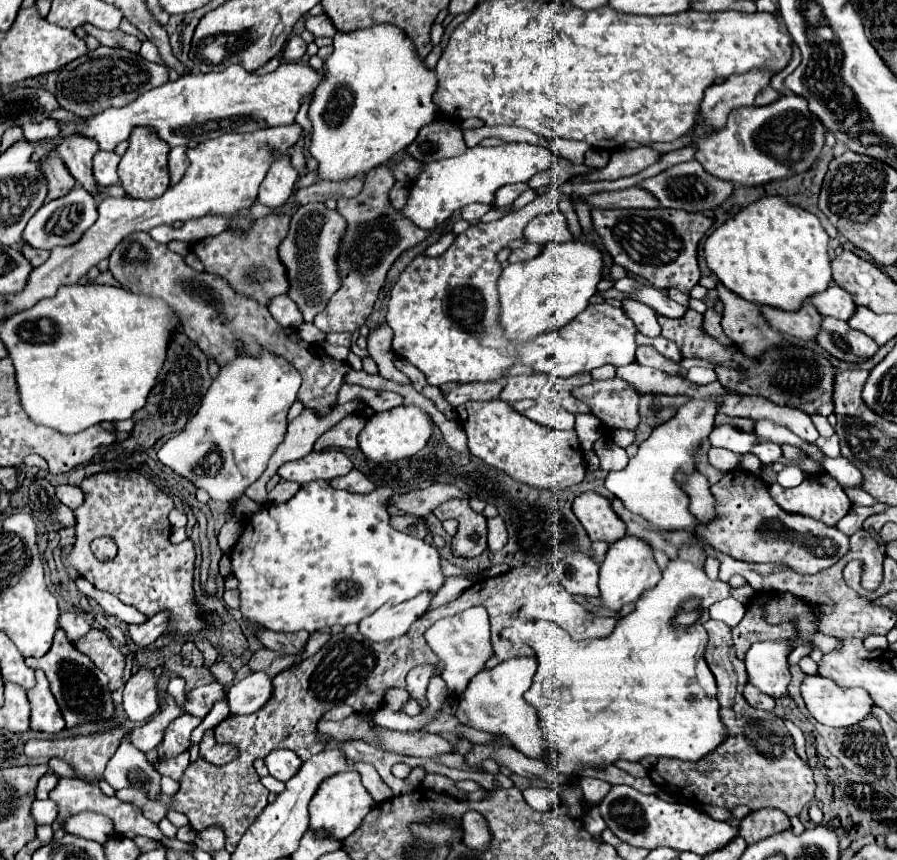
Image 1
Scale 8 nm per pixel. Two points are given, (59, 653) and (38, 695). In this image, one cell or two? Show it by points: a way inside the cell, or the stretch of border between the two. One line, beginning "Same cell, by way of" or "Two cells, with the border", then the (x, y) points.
Two cells, with the border (35, 670), (41, 669), (42, 671), (44, 671), (45, 676), (48, 678), (56, 703), (58, 703), (60, 711), (64, 716), (65, 726)

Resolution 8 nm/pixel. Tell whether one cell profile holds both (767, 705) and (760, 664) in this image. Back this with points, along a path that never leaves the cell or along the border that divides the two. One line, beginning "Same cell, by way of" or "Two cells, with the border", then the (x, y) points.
Two cells, with the border (749, 682), (752, 685), (754, 685), (754, 687), (757, 687), (762, 693), (765, 693), (766, 695), (773, 697), (775, 700)

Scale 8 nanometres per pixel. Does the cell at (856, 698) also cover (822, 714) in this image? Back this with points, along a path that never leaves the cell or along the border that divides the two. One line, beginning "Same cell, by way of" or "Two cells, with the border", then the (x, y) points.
Same cell, by way of (835, 701)

